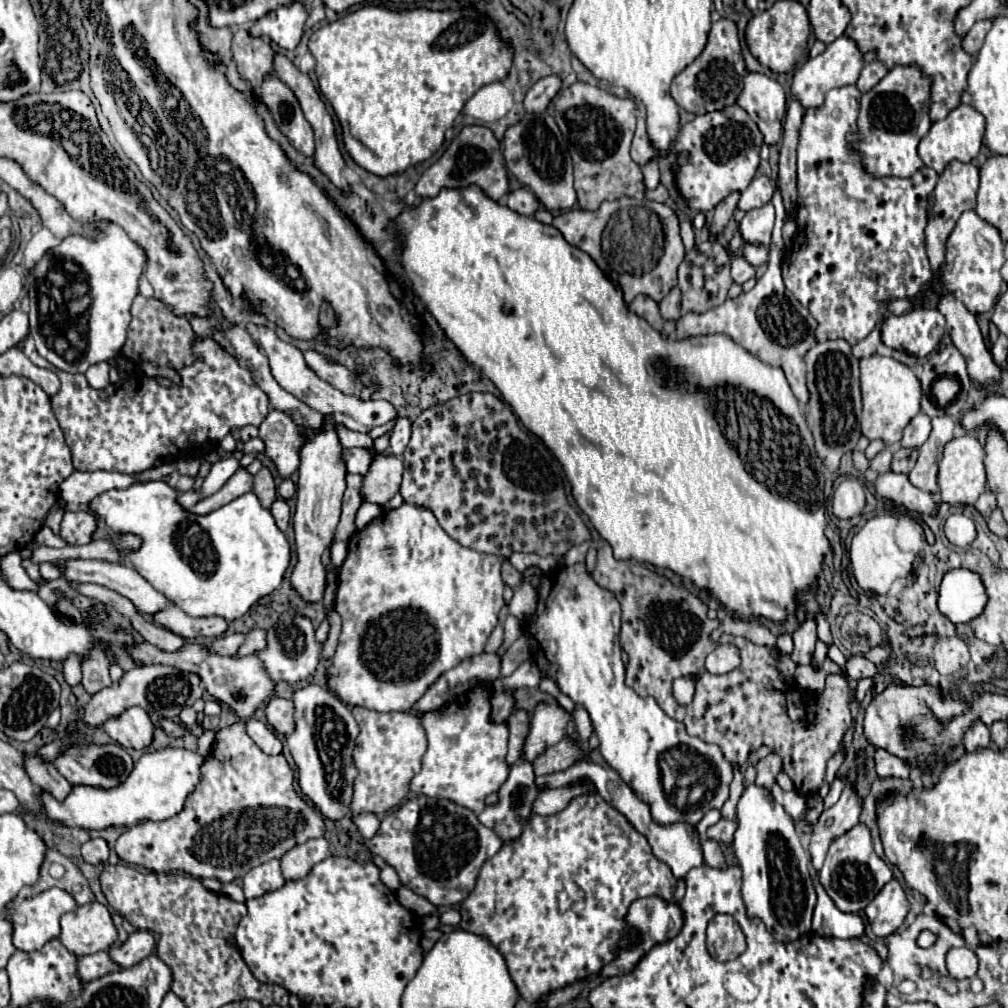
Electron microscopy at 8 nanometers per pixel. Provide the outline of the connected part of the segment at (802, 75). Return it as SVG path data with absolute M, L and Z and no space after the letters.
M842 34L832 44L828 44L822 54L818 54L816 58L810 58L800 70L796 70L794 82L792 82L792 94L802 102L804 108L818 106L818 104L822 104L824 94L830 88L856 84L862 66L864 66L864 60L862 60L862 52L860 52L858 44L852 38L848 38L846 34Z

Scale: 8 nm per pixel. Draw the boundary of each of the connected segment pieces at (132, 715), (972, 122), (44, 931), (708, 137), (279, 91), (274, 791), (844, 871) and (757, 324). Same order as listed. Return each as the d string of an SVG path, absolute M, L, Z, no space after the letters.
M134 706L128 708L124 714L116 718L108 718L102 728L108 732L108 736L118 742L124 748L134 748L142 750L152 744L152 734L154 734L154 724L148 718L148 714Z
M960 104L958 108L954 108L944 120L934 122L930 132L920 140L918 144L918 154L922 158L922 162L930 168L934 168L938 174L944 172L946 164L952 160L958 162L970 162L972 158L978 156L978 150L982 146L982 136L984 136L986 124L984 124L984 116L974 110L972 106Z
M50 888L34 898L24 900L20 904L20 908L16 910L16 920L12 922L14 924L14 946L24 952L42 948L48 940L54 940L60 936L60 916L66 912L72 912L76 908L78 908L76 900L62 888Z
M738 104L706 112L680 128L676 150L690 152L678 158L676 182L686 204L694 210L712 210L732 192L742 192L754 178L760 164L760 146L764 138L756 122Z
M264 76L260 86L260 100L274 116L280 132L294 144L294 148L306 156L314 154L314 132L308 120L302 116L300 104L294 92L282 84L276 76Z
M244 722L216 730L212 750L200 766L200 774L202 780L186 798L182 812L160 822L144 820L128 828L116 840L116 854L126 864L138 864L154 872L186 872L194 878L218 878L220 882L232 882L258 864L282 858L296 844L324 836L324 816L296 794L294 772L286 758L282 754L264 754L246 734Z
M856 824L852 830L830 844L818 880L840 912L856 914L862 912L866 904L870 904L870 900L874 900L874 896L892 880L892 872L886 862L874 854L868 828L864 824Z
M776 189L771 202L775 208L774 244L770 246L770 260L768 260L768 270L764 276L756 282L756 286L750 292L742 292L738 298L728 298L724 304L710 308L706 312L688 312L680 320L676 320L676 336L678 340L690 338L690 336L700 336L700 334L726 334L730 336L736 344L746 348L750 354L760 358L768 366L778 366L784 370L786 380L798 398L800 404L806 404L808 392L806 392L806 364L802 356L814 346L816 336L816 320L798 304L792 292L784 288L782 282L782 227L786 217L781 192Z

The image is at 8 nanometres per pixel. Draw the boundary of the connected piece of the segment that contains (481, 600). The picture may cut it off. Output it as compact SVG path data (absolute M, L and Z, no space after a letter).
M402 504L398 510L384 510L382 516L374 518L366 528L354 532L354 536L348 540L348 556L338 574L338 592L334 600L334 608L342 616L342 634L338 638L338 648L332 658L328 688L334 690L342 702L352 706L359 705L380 713L410 712L410 708L420 700L426 688L438 680L438 676L458 666L462 660L484 652L486 640L490 632L494 630L494 626L498 624L498 614L500 614L500 608L504 606L504 600L502 600L504 582L500 576L500 566L504 560L506 558L502 556L480 554L470 548L464 548L460 542L456 542L442 530L442 526L438 524L438 520L428 508L414 506L414 504Z

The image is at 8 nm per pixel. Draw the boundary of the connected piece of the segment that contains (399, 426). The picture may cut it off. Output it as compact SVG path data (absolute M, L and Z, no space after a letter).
M398 418L392 428L392 436L390 436L390 452L396 458L402 458L402 452L404 452L408 440L410 440L410 420Z

